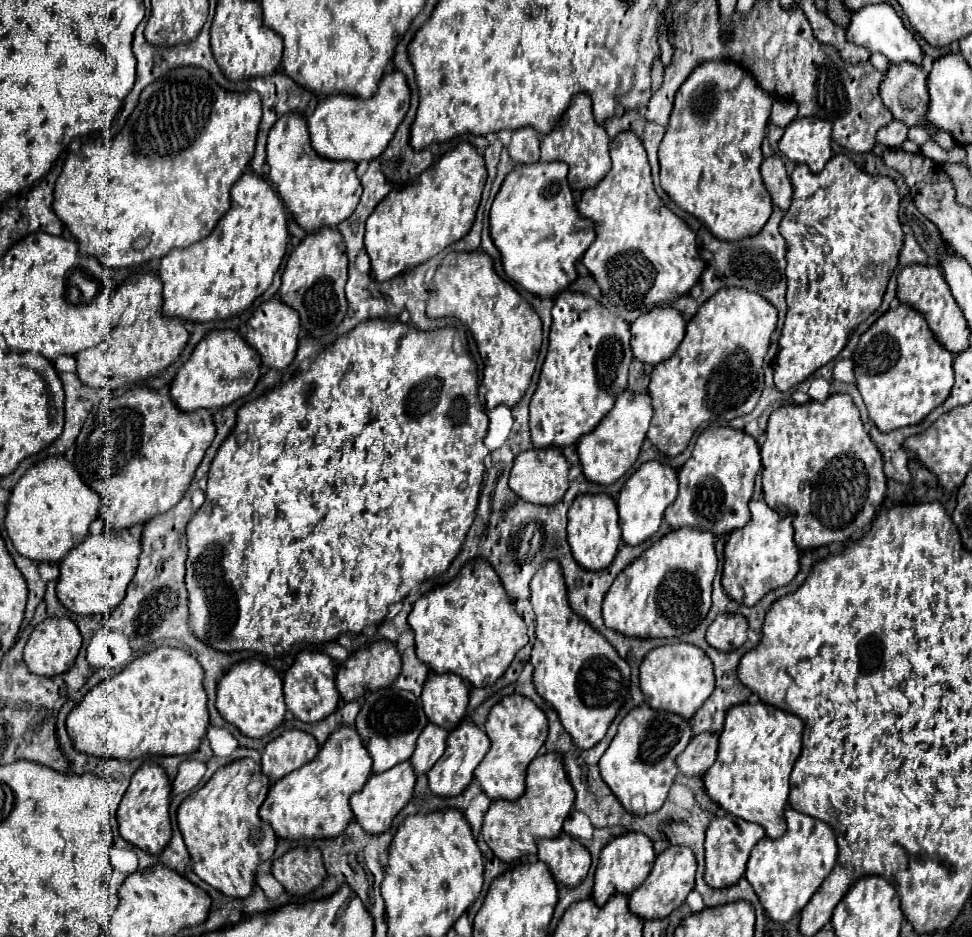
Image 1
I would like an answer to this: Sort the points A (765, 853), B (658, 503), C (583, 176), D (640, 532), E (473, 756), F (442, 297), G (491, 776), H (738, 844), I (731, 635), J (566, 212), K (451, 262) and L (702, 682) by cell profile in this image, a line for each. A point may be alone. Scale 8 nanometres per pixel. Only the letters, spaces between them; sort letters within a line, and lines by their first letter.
A
B D
C
E
F K
G
H
I
J
L

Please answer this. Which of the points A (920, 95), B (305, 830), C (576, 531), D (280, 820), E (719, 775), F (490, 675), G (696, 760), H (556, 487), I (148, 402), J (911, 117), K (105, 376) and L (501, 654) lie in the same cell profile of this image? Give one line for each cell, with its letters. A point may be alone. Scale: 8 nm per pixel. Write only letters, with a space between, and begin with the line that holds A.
A J
B D
C
E
F L
G
H
I
K

